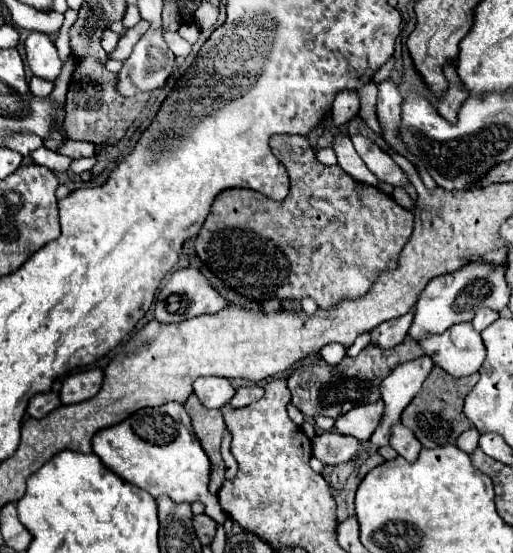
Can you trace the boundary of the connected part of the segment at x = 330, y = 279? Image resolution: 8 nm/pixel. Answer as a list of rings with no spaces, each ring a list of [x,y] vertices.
[[[273,136],[271,138],[271,150],[273,150],[275,156],[279,156],[279,160],[297,162],[297,170],[289,170],[289,174],[293,174],[293,184],[291,184],[289,194],[283,198],[283,202],[277,202],[277,200],[271,200],[271,198],[263,196],[263,194],[259,194],[259,192],[249,192],[249,190],[241,190],[241,188],[233,188],[233,190],[221,192],[215,198],[211,214],[207,216],[199,236],[195,238],[195,252],[197,252],[197,256],[207,264],[207,268],[211,268],[233,290],[243,290],[249,298],[259,300],[259,302],[261,300],[269,300],[269,298],[301,300],[305,296],[311,296],[317,302],[317,306],[331,308],[331,306],[335,306],[343,298],[357,298],[357,296],[361,296],[363,292],[369,290],[369,286],[373,284],[373,278],[377,278],[377,274],[381,270],[385,270],[385,268],[393,270],[397,266],[399,252],[407,244],[407,240],[409,240],[409,236],[413,232],[413,214],[409,210],[405,210],[403,206],[399,206],[391,196],[387,196],[379,188],[367,186],[367,184],[361,184],[361,182],[353,180],[349,174],[345,174],[341,170],[341,166],[323,166],[317,160],[315,150],[311,148],[311,144],[309,144],[309,140],[305,136]]]

